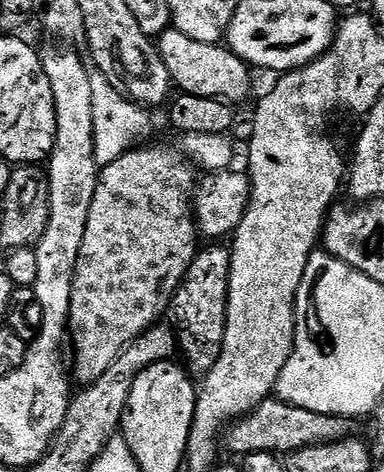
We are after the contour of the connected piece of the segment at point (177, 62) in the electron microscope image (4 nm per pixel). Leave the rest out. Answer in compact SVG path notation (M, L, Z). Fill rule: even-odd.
M174 28L160 34L157 45L161 60L165 60L165 68L169 68L172 83L182 93L221 98L232 104L243 102L250 96L252 67L242 62L226 45L201 44L201 40L189 40L185 32L177 32Z

